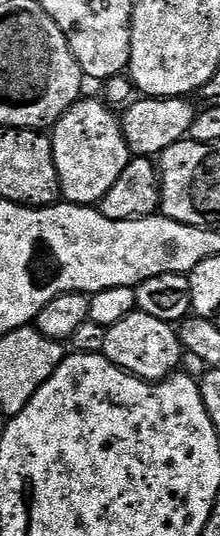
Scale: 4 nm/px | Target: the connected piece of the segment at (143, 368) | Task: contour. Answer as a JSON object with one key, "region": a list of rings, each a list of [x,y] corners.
{"region":[[[133,312],[118,324],[105,329],[105,342],[102,351],[119,370],[125,370],[144,382],[160,382],[180,365],[182,347],[177,327],[171,322],[163,322],[154,316]]]}

